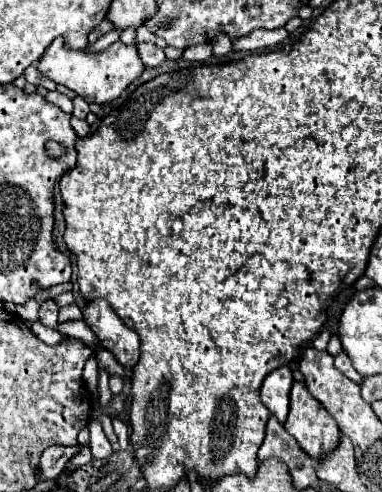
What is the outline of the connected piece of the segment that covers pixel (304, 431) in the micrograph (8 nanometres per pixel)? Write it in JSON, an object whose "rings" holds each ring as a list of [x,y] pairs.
{"rings":[[[295,381],[293,389],[291,389],[291,405],[289,405],[289,417],[283,425],[287,429],[289,435],[293,435],[297,439],[297,443],[301,445],[301,449],[315,461],[321,461],[325,455],[333,453],[337,443],[339,443],[339,427],[333,421],[333,417],[329,413],[323,413],[323,405],[307,391],[305,383]]]}

